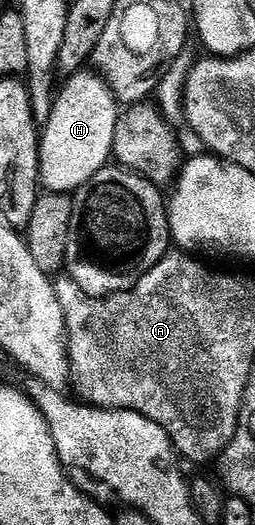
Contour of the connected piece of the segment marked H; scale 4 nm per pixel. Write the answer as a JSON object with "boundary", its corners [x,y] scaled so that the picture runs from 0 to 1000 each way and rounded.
{"boundary":[[[361,135],[290,137],[251,158],[239,177],[235,168],[220,177],[224,192],[192,213],[192,230],[180,236],[173,230],[153,251],[153,350],[180,368],[282,370],[361,343],[376,328],[400,328],[420,318],[467,219],[467,198],[443,175]]]}

